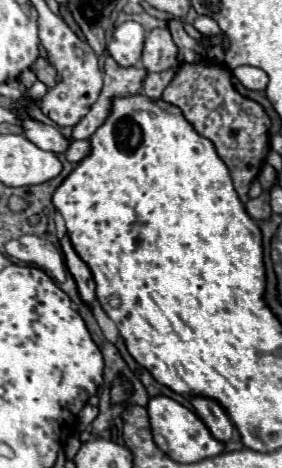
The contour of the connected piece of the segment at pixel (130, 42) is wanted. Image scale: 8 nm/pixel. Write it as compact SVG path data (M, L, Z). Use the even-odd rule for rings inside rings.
M126 21L114 29L114 39L108 45L110 57L120 67L132 67L140 63L142 45L144 45L144 29L136 21Z

